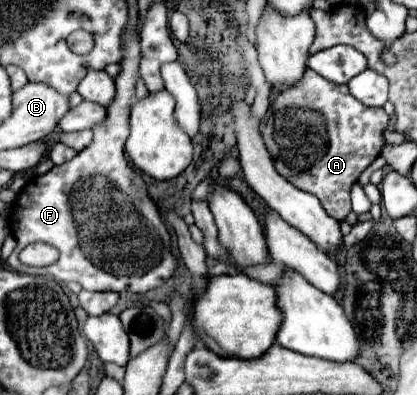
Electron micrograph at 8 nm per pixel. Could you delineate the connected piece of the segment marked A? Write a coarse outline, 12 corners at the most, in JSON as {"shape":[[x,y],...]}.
{"shape":[[307,69],[261,123],[279,175],[333,219],[389,117]]}

